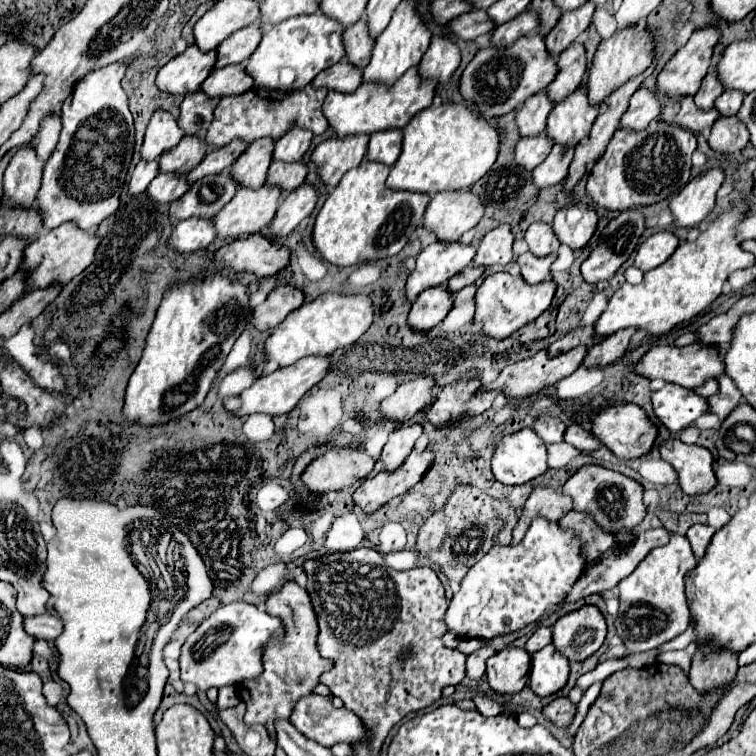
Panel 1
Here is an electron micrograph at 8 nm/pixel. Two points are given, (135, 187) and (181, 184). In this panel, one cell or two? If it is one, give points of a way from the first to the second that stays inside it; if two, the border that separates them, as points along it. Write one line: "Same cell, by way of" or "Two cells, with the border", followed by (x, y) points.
Two cells, with the border (144, 194), (144, 192), (147, 190), (147, 187), (149, 187), (149, 185), (157, 178), (159, 172)

